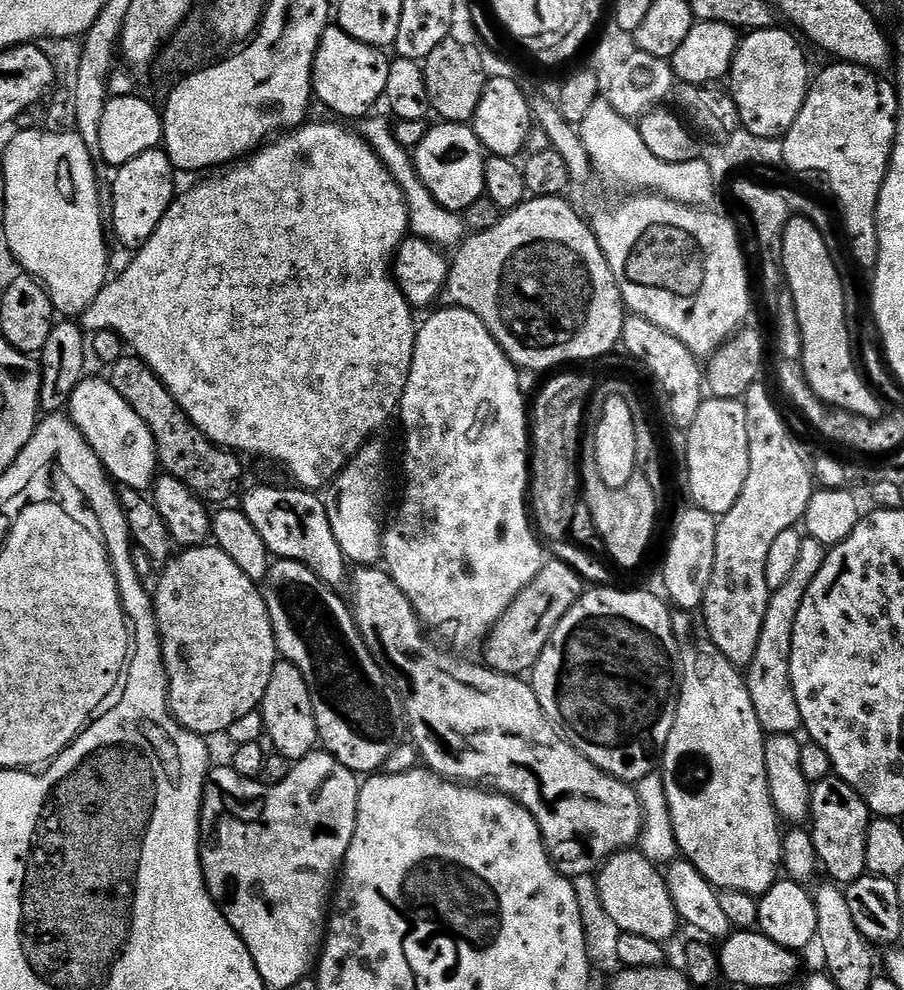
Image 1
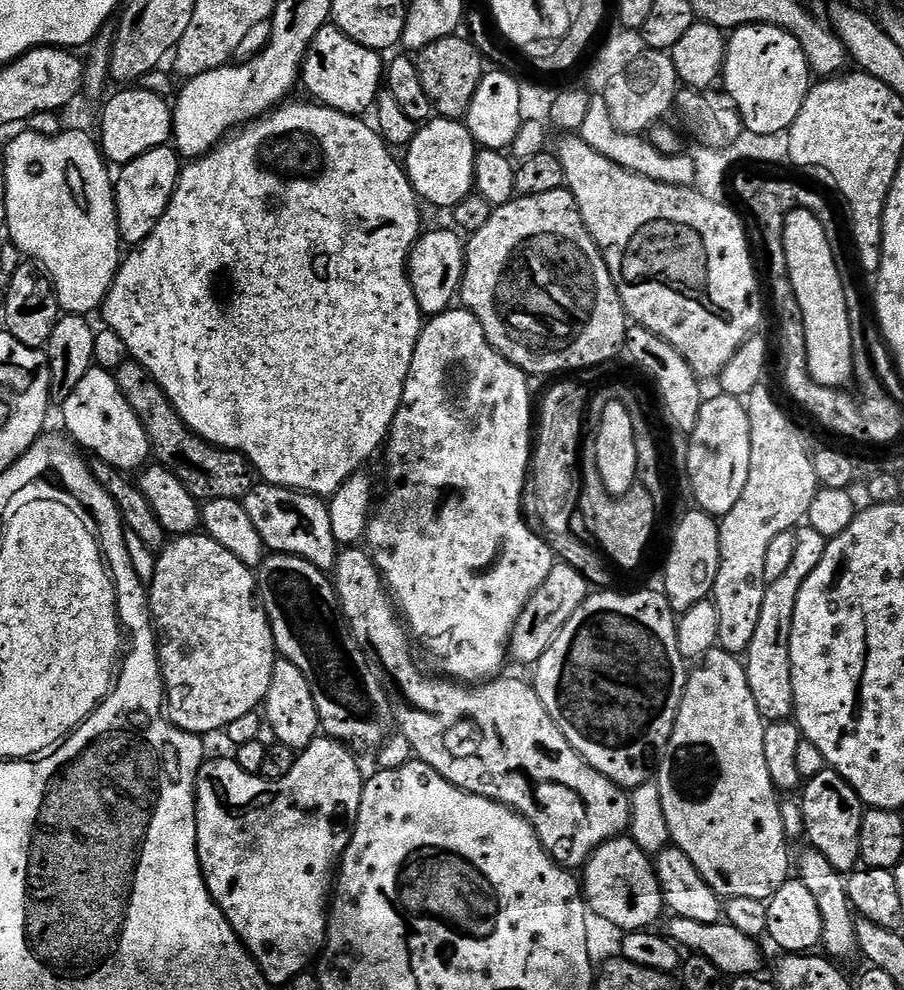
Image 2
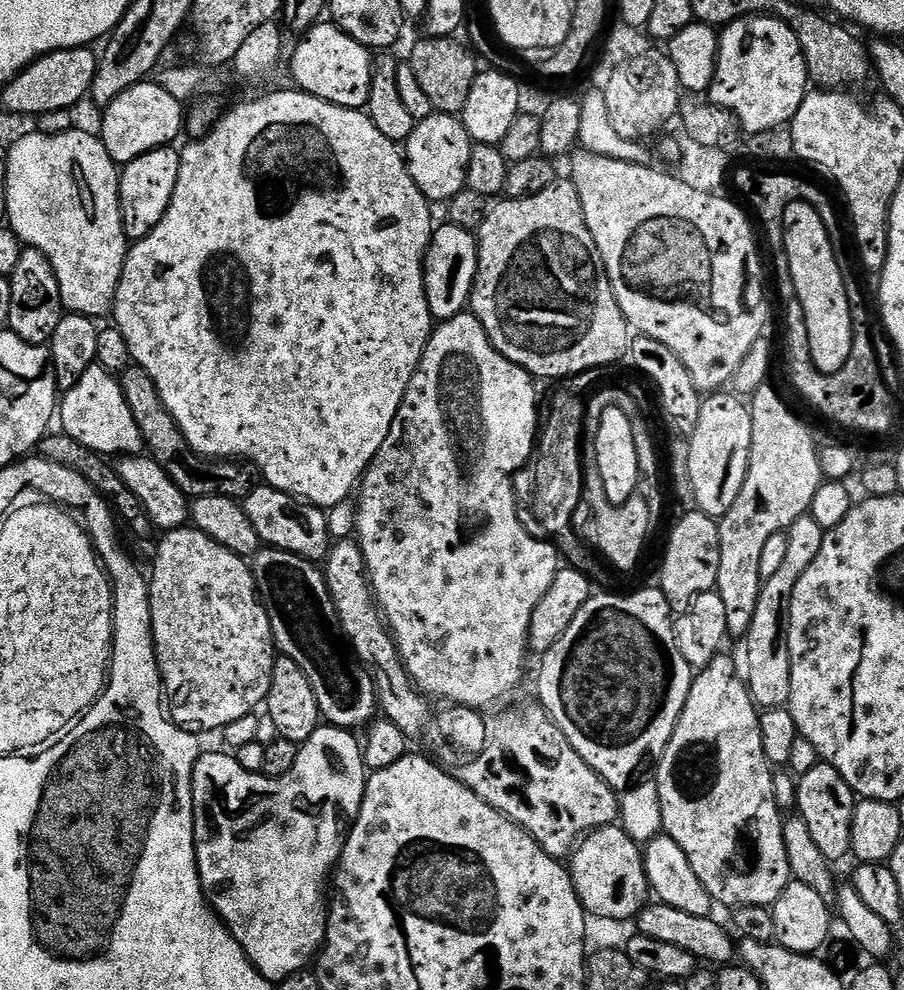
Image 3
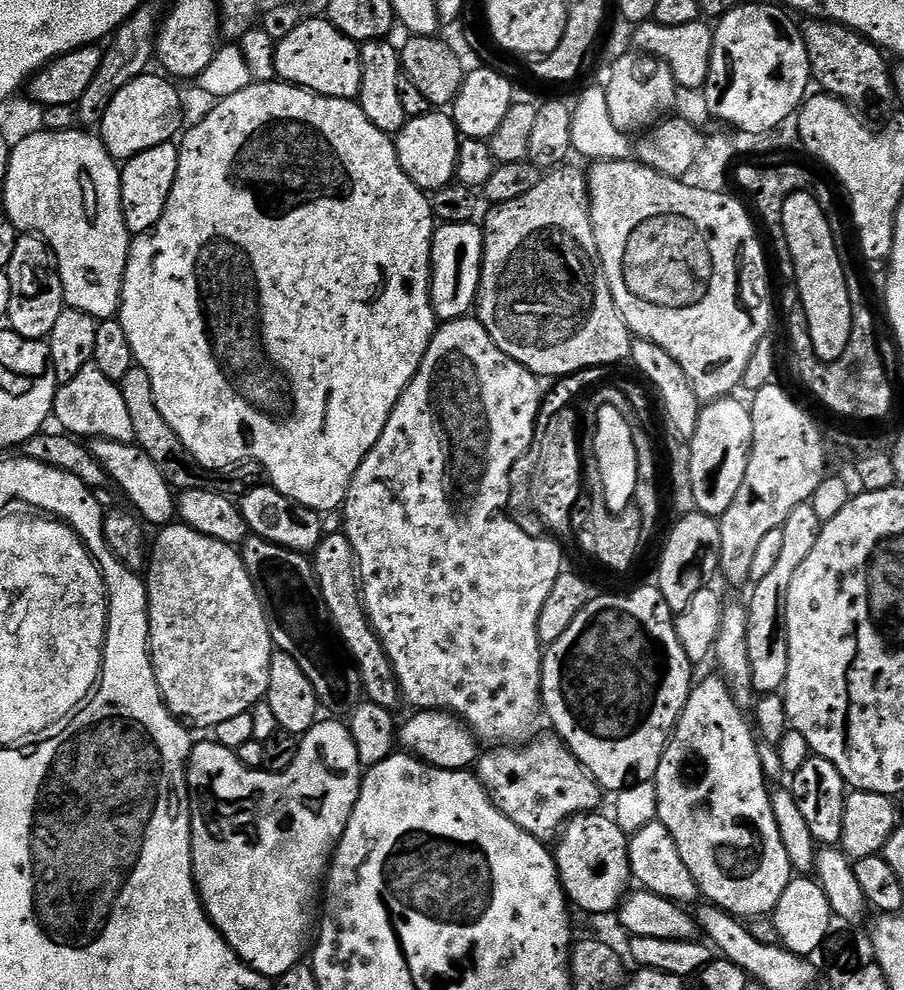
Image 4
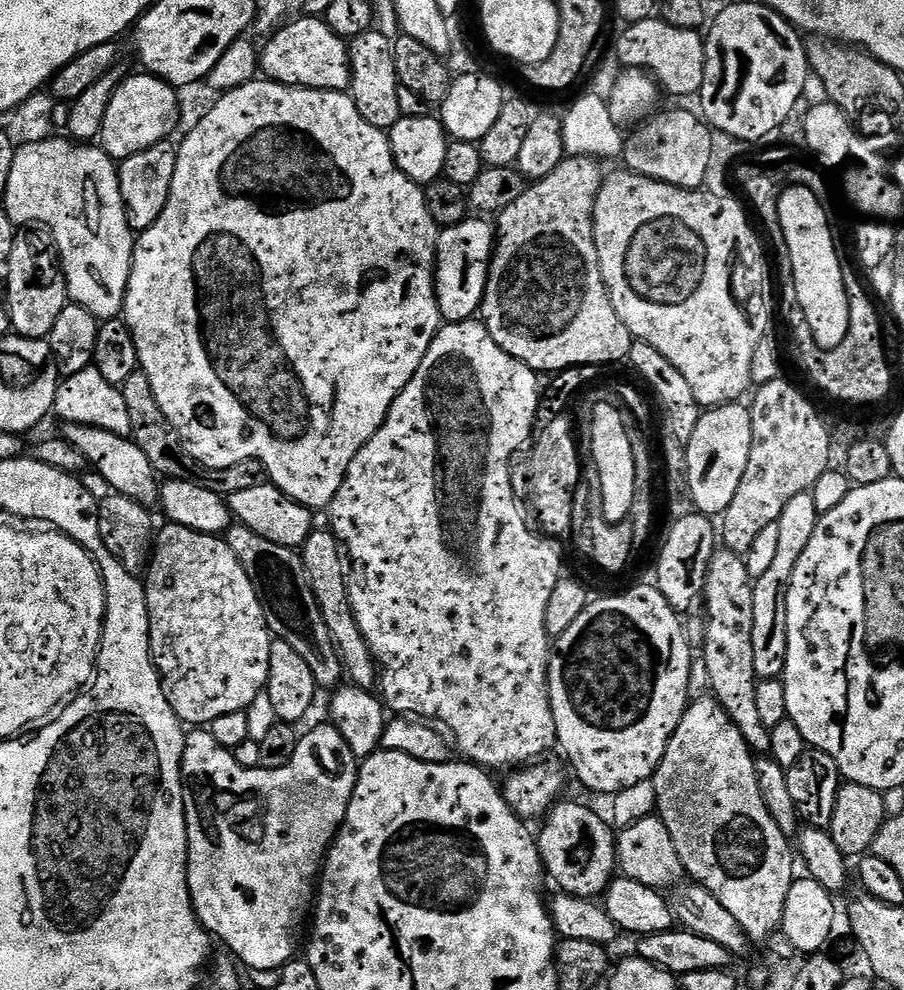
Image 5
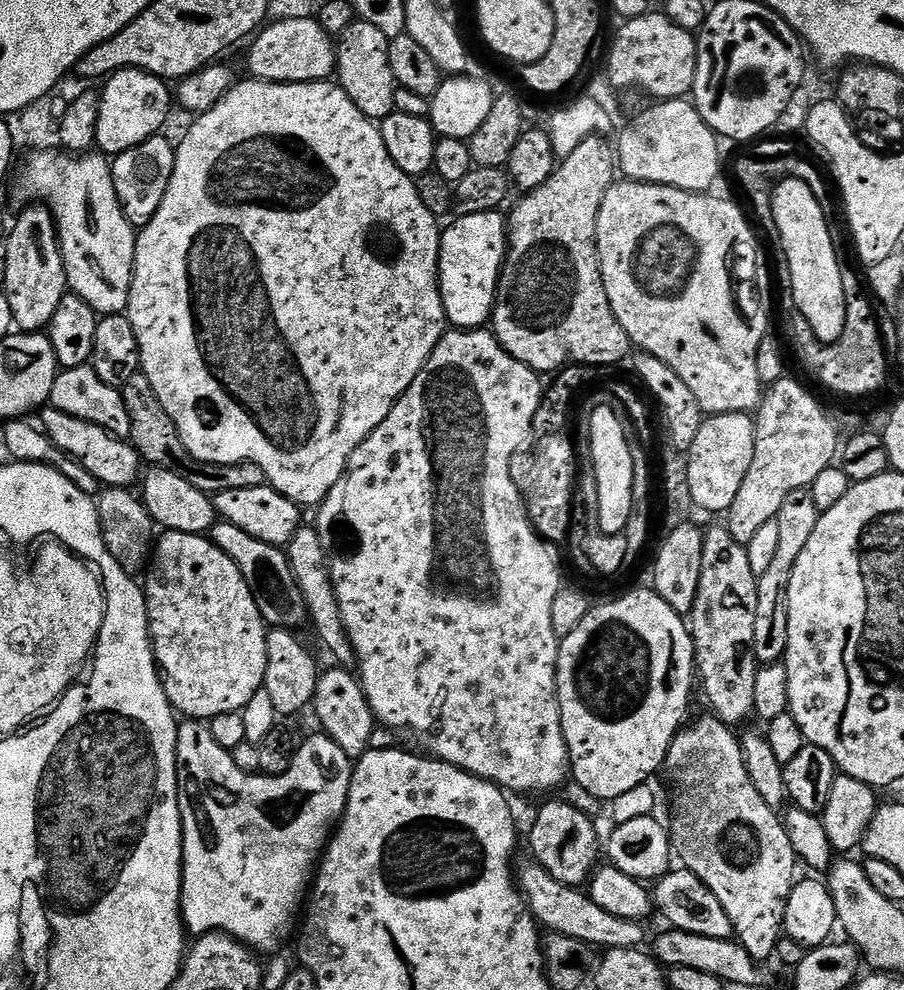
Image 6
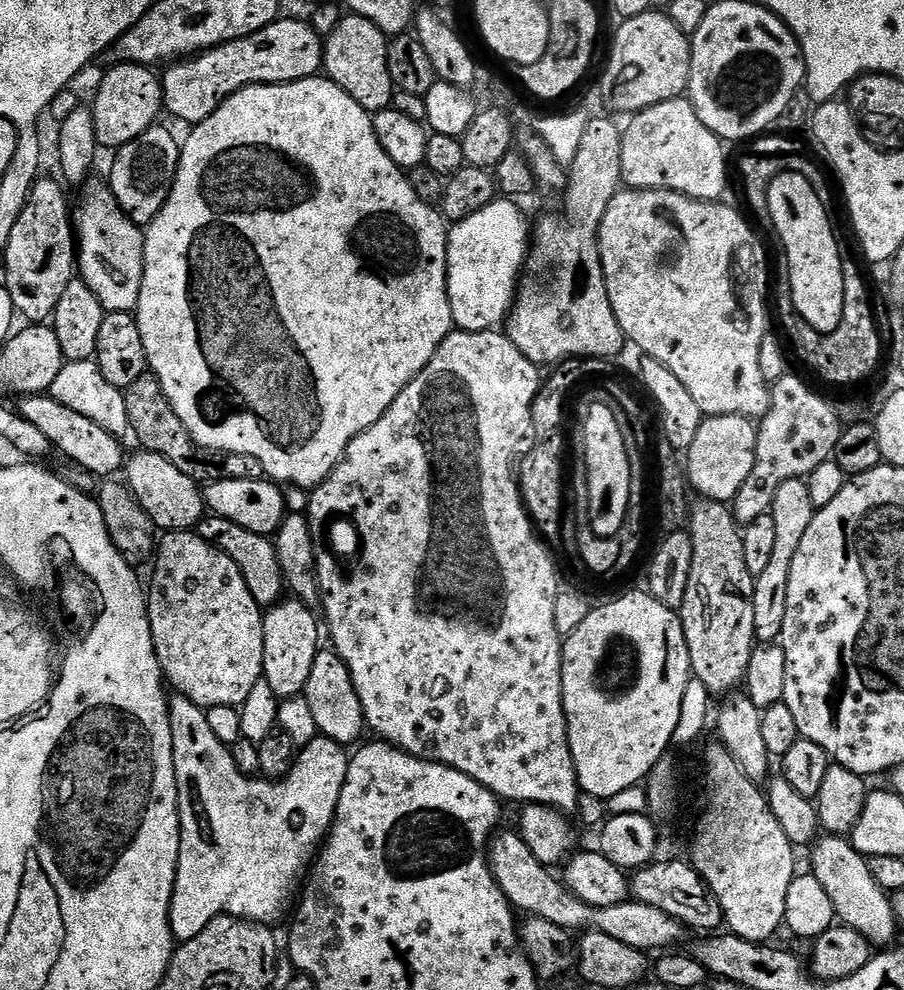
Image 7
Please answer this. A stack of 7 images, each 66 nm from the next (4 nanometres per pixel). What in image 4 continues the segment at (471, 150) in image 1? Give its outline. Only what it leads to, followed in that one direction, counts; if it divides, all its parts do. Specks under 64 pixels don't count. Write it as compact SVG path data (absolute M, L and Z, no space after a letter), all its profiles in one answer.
M429 110L421 116L413 116L401 132L395 133L394 143L398 162L404 173L423 188L425 193L433 194L451 185L456 180L456 163L460 149L461 135L451 115L444 110Z

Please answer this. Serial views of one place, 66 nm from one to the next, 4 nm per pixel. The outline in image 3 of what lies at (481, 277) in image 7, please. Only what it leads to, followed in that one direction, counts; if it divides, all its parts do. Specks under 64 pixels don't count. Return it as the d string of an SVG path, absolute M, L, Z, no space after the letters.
M449 222L432 233L428 251L424 253L424 290L433 321L443 322L461 315L469 307L478 266L476 236L471 231Z

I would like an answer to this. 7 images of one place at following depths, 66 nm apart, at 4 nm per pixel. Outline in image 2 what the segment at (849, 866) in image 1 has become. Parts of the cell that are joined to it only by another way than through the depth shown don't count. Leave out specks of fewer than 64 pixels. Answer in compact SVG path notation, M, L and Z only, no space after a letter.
M826 770L822 774L814 774L814 778L810 778L803 785L803 792L804 796L801 795L799 801L801 812L804 815L804 835L807 843L818 849L829 860L830 866L834 866L834 870L838 870L842 874L857 871L858 865L861 863L860 827L866 811L866 805L860 801L860 795L853 790L850 782L846 782L846 778L842 778L837 772L831 770Z

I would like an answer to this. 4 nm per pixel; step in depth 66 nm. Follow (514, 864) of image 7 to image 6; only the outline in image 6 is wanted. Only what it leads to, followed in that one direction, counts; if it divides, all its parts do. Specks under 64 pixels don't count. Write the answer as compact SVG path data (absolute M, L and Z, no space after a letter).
M529 862L521 868L519 865L518 887L537 924L549 933L578 938L578 942L591 947L593 944L594 947L600 948L599 950L638 948L645 943L643 923L606 914L606 910L602 910L602 906L598 906L598 902L594 902L587 891L558 882L558 878L549 874L541 864Z

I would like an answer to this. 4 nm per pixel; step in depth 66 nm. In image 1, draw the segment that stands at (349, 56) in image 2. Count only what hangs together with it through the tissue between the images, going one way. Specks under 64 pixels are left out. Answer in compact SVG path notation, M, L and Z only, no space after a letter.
M330 26L322 34L312 71L312 91L315 99L319 103L321 100L336 115L333 117L343 118L345 121L359 121L367 117L371 113L368 111L384 100L386 78L390 78L392 65L388 55L387 51L366 46L366 42L358 42L358 38L350 38L350 34L346 34L338 26Z

